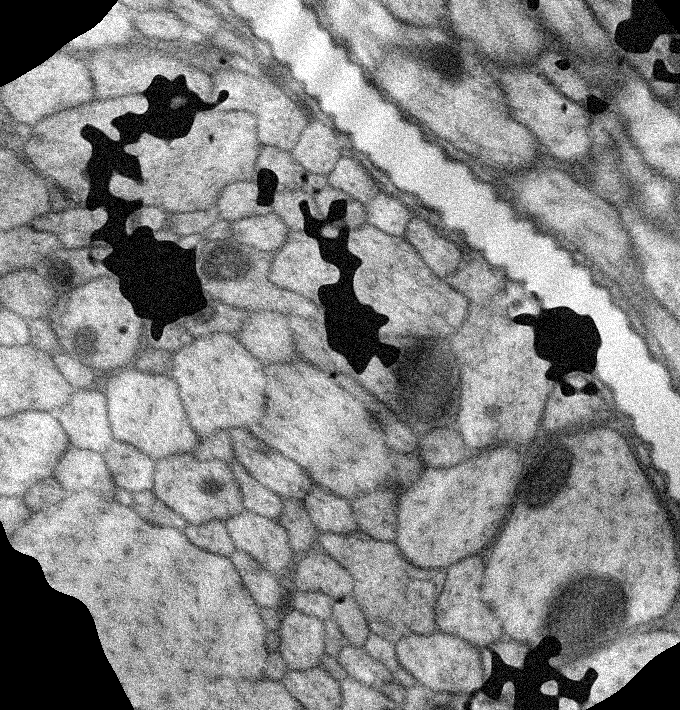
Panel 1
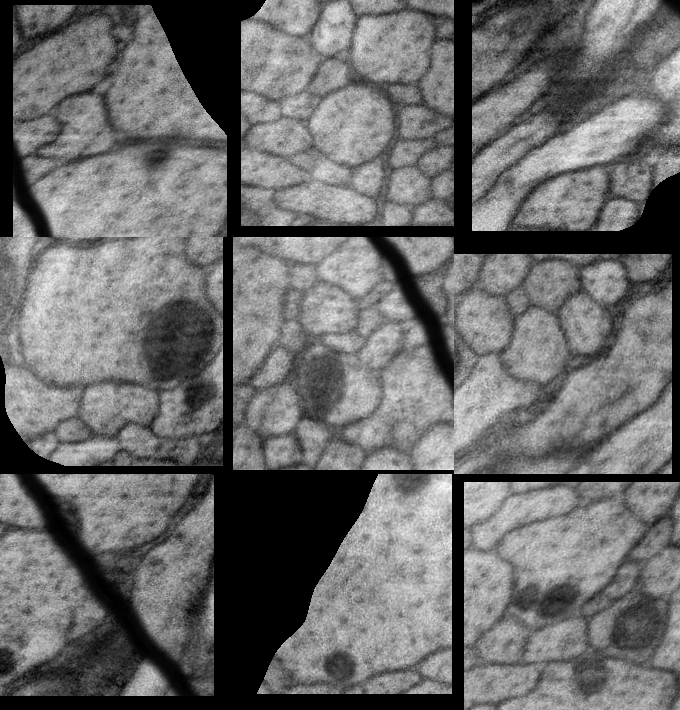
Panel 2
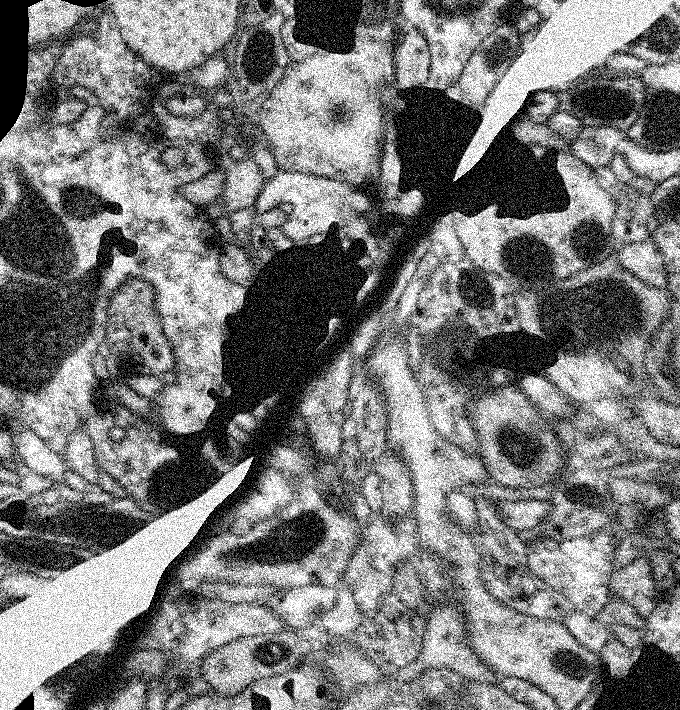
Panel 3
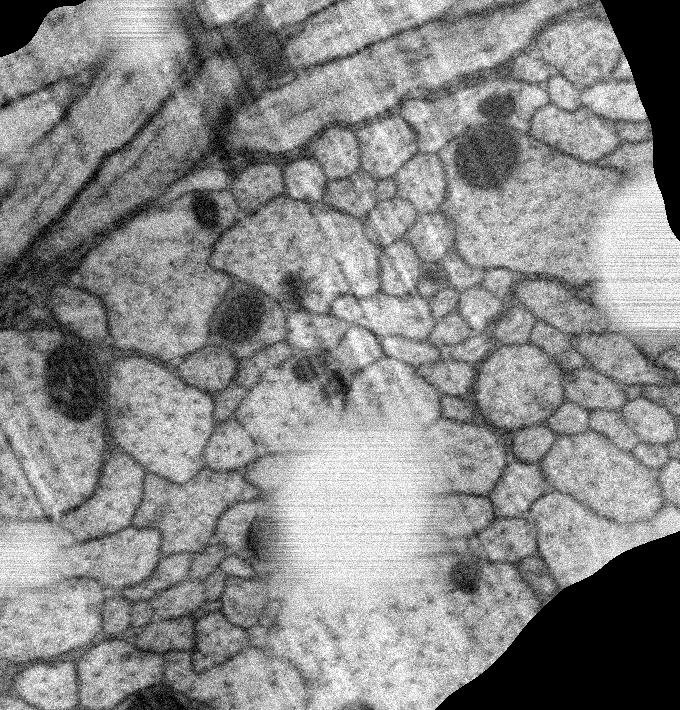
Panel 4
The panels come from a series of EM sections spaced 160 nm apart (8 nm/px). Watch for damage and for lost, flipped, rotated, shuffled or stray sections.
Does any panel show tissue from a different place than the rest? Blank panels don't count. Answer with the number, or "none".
3

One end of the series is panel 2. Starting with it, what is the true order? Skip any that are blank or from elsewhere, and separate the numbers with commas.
2, 4, 1

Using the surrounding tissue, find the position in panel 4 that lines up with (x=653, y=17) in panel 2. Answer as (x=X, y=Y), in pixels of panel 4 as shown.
(x=55, y=133)

